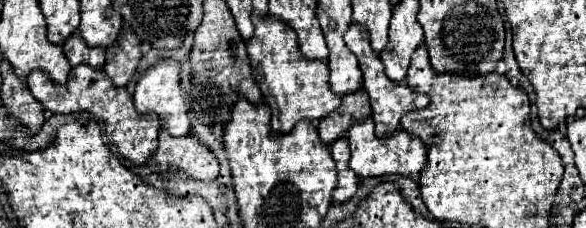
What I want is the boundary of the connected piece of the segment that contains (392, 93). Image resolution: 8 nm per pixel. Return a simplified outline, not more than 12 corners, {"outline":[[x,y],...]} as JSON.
{"outline":[[349,26],[347,48],[357,56],[375,134],[387,138],[414,91],[391,82],[363,26]]}

